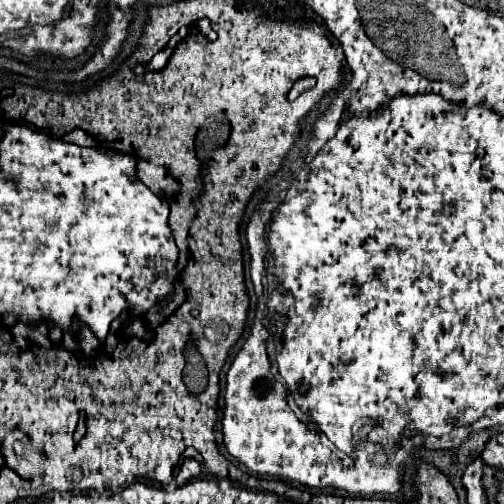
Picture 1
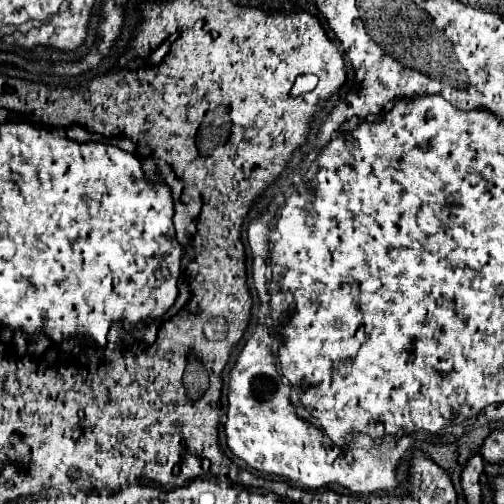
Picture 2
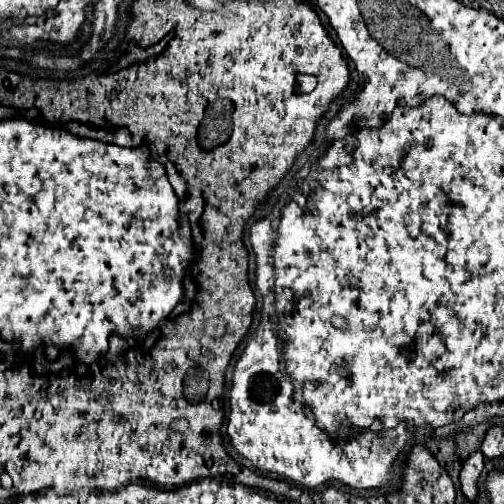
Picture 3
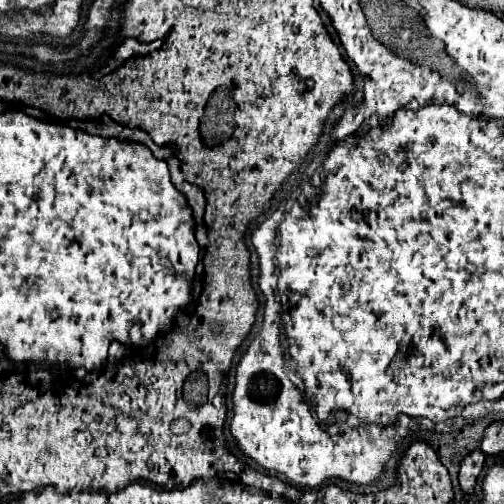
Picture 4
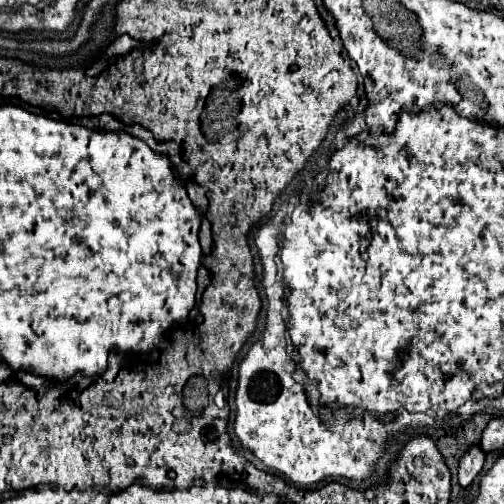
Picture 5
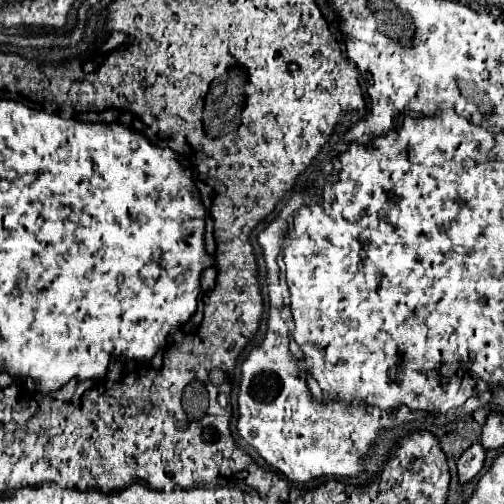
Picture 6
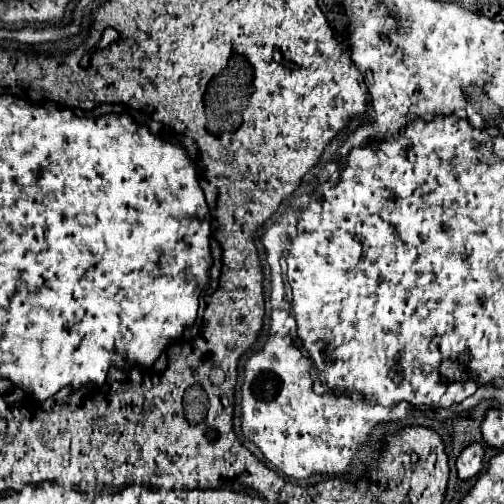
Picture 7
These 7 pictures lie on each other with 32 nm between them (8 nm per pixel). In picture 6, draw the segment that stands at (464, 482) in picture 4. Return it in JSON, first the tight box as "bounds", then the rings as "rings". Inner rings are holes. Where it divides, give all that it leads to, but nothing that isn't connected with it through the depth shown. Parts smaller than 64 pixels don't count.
{"bounds":[458,444,484,484],"rings":[[[472,444],[458,460],[458,478],[462,484],[468,484],[484,466],[484,448]]]}

